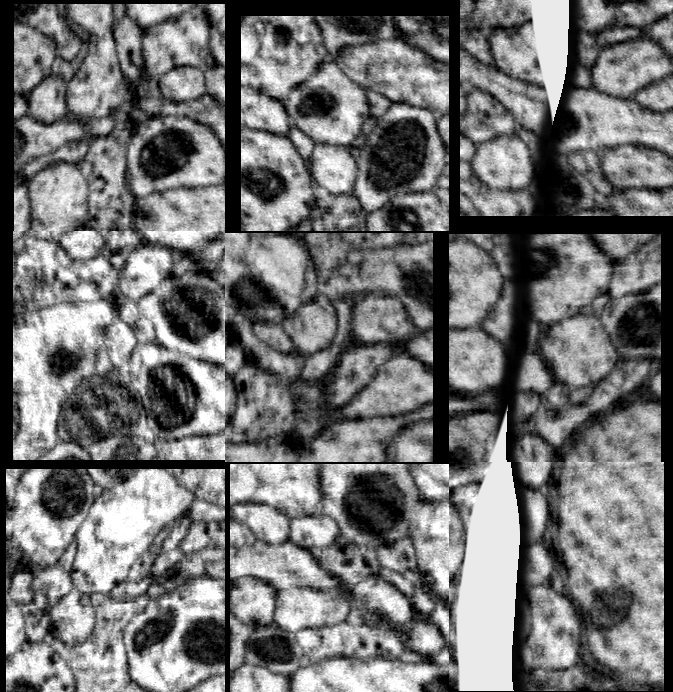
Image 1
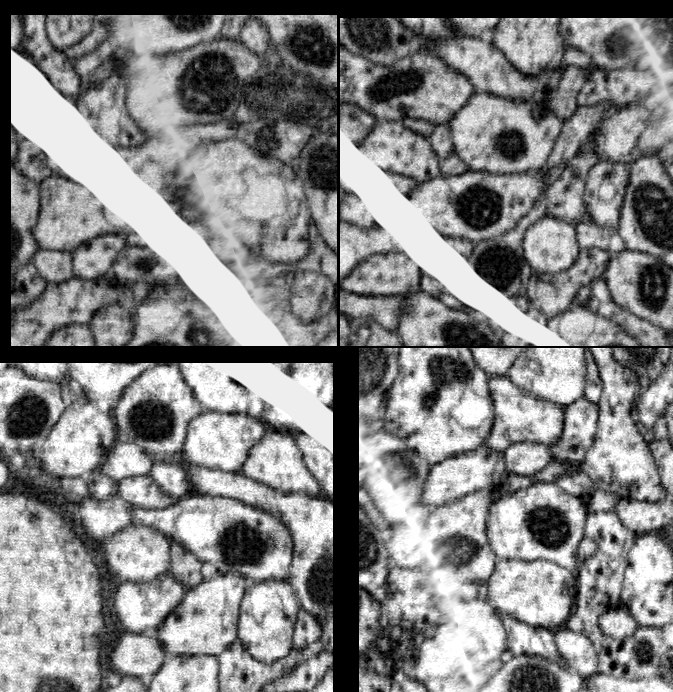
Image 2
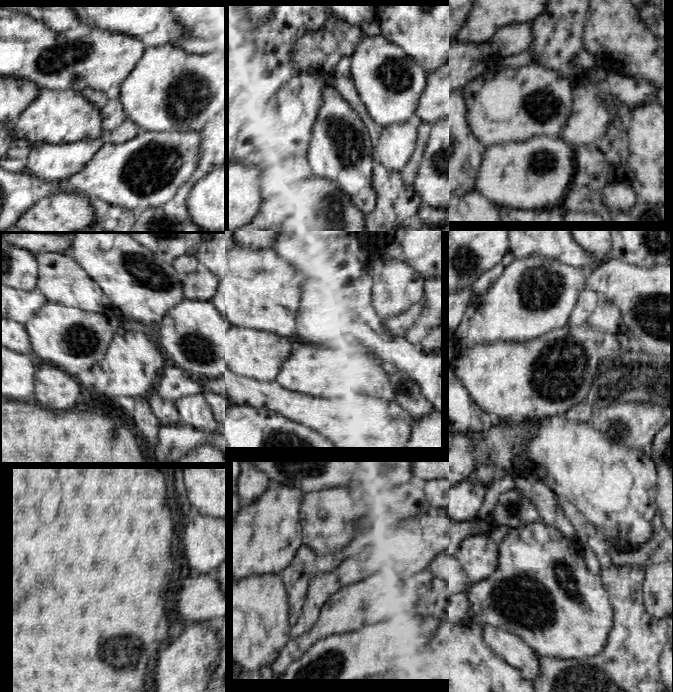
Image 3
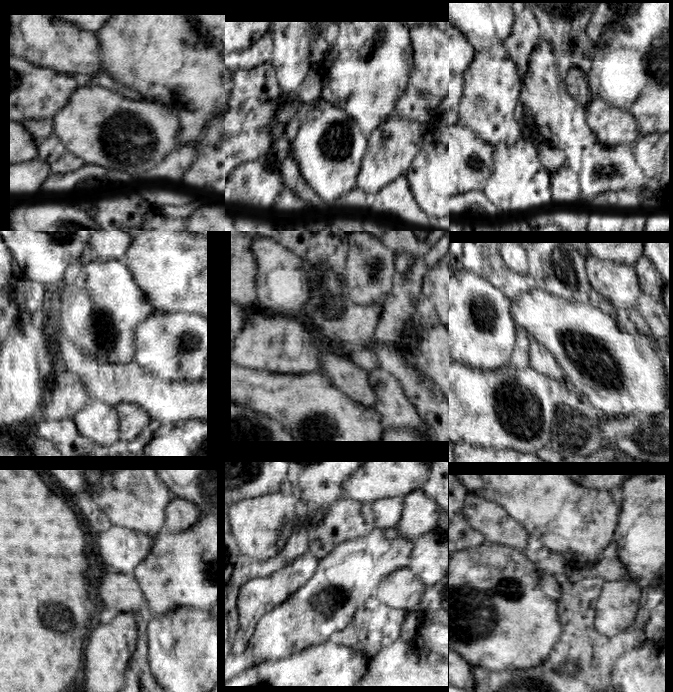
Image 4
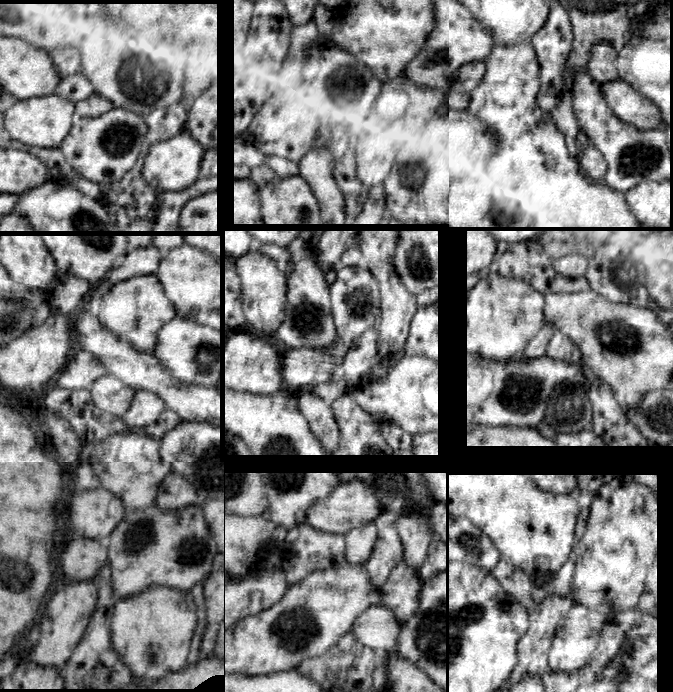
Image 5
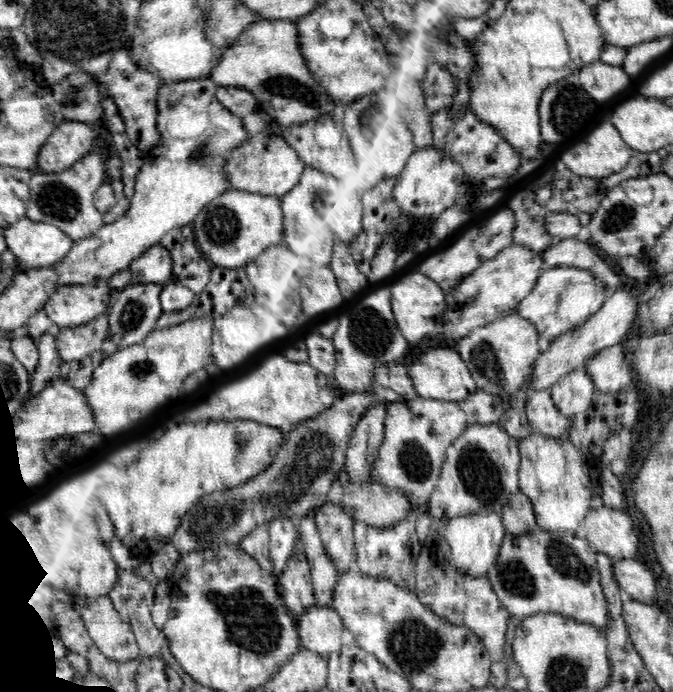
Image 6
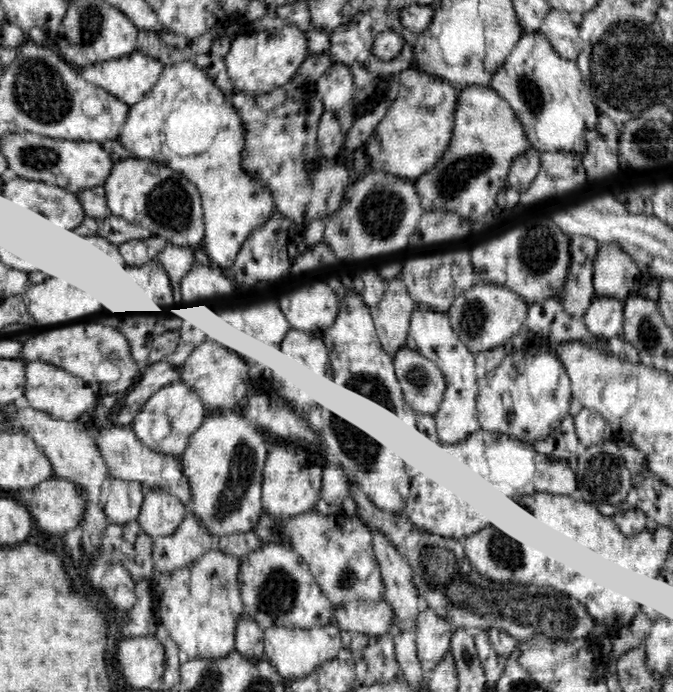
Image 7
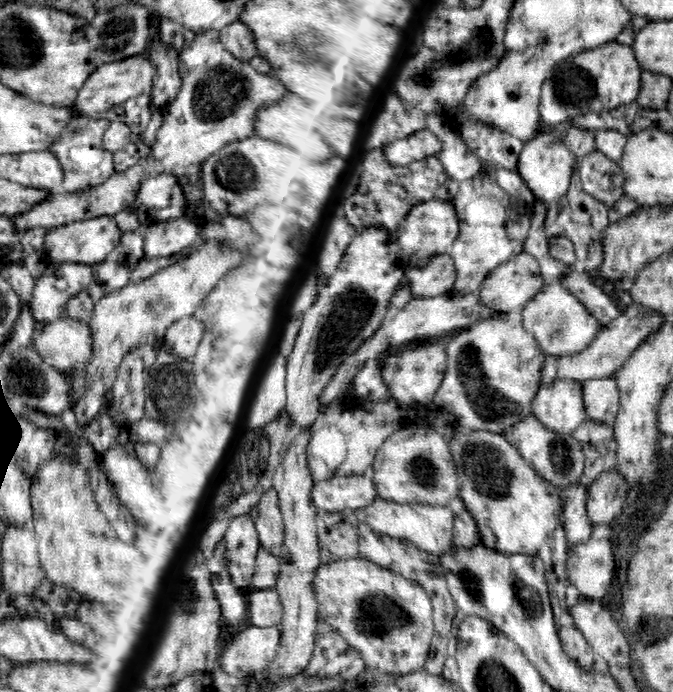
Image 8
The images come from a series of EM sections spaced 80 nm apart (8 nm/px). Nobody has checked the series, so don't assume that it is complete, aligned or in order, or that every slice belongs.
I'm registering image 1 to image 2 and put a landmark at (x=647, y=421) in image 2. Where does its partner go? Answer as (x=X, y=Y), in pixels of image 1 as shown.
(x=70, y=53)

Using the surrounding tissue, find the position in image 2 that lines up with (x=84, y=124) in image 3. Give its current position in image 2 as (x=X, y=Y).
(x=415, y=157)

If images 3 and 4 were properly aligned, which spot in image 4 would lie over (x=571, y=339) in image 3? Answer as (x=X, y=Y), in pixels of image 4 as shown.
(x=522, y=374)

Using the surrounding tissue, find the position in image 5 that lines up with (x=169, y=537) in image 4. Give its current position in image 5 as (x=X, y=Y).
(x=154, y=506)

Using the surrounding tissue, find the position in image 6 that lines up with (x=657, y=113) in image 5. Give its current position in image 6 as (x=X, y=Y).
(x=30, y=159)

